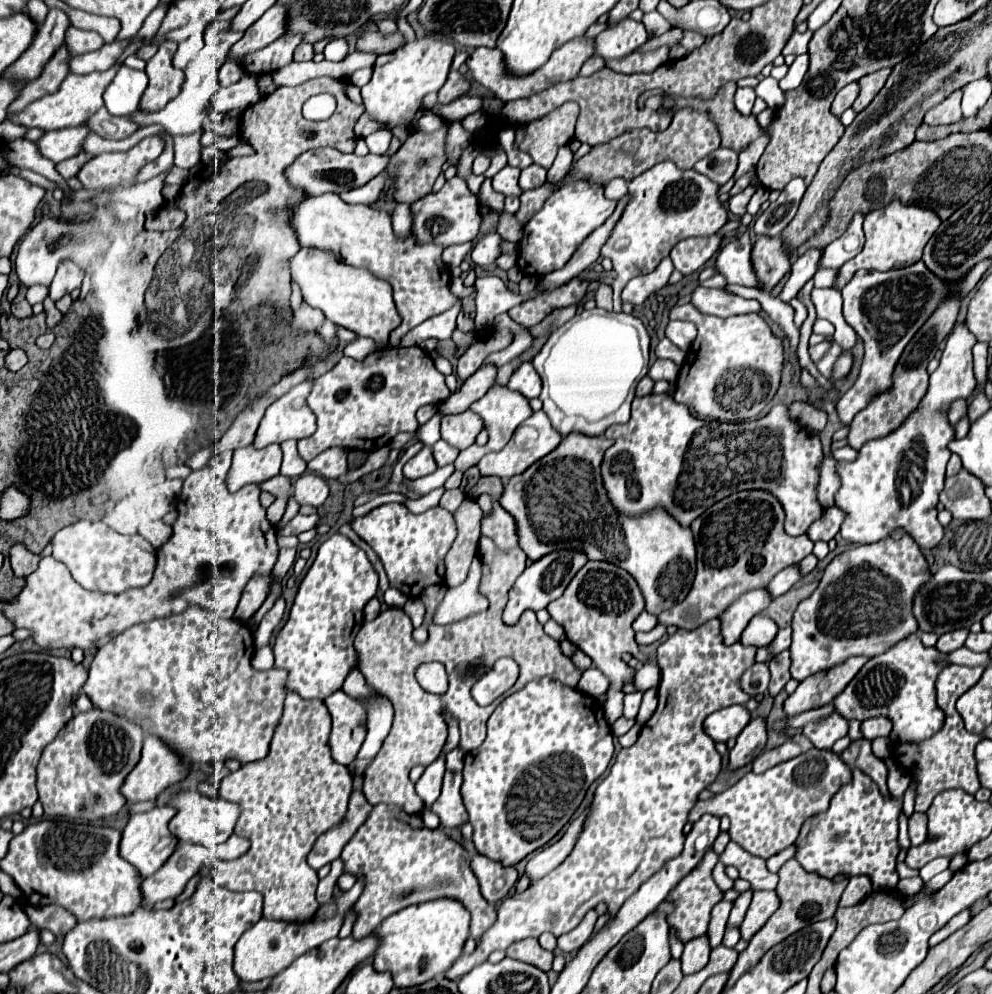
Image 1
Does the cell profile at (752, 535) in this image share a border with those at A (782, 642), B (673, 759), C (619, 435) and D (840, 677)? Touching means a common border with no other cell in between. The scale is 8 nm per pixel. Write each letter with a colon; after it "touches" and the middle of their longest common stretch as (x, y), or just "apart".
A: apart
B: touches (699, 625)
C: touches (751, 489)
D: apart

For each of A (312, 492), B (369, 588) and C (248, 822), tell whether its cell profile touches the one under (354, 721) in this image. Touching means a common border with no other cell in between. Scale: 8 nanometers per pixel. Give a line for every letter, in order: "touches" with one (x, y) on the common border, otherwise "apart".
A: apart
B: touches (332, 692)
C: touches (329, 736)

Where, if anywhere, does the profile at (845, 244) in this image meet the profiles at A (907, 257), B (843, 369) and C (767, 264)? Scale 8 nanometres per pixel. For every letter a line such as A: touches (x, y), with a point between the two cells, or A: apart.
A: touches (862, 246)
B: apart
C: apart

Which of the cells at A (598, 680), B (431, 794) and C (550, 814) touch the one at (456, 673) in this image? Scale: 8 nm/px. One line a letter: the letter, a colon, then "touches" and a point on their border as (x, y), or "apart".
A: touches (578, 679)
B: touches (418, 796)
C: touches (514, 693)

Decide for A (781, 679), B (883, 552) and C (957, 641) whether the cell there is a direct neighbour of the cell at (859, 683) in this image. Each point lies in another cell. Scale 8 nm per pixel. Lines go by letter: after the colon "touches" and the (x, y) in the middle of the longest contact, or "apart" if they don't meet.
A: apart
B: touches (892, 646)
C: touches (940, 650)

